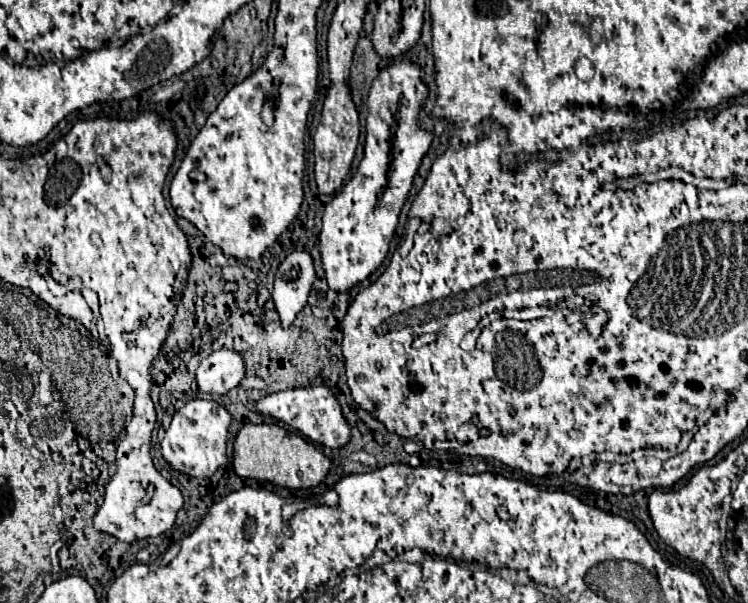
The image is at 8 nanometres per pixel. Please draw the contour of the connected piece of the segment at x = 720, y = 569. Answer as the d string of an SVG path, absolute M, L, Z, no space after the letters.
M702 466L680 490L666 492L666 490L654 490L648 496L648 510L652 524L658 532L658 536L672 546L678 554L696 560L704 564L710 570L715 581L721 585L726 576L726 569L723 564L722 547L724 538L720 535L720 516L722 516L722 500L730 494L732 480L710 480L714 476L706 476L706 466Z

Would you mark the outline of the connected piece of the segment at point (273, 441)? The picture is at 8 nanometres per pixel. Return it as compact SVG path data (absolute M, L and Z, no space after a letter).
M244 424L234 440L234 472L240 478L254 478L254 480L266 480L282 488L302 490L318 486L328 470L330 460L316 450L310 442L300 438L294 432L288 432L276 424Z

